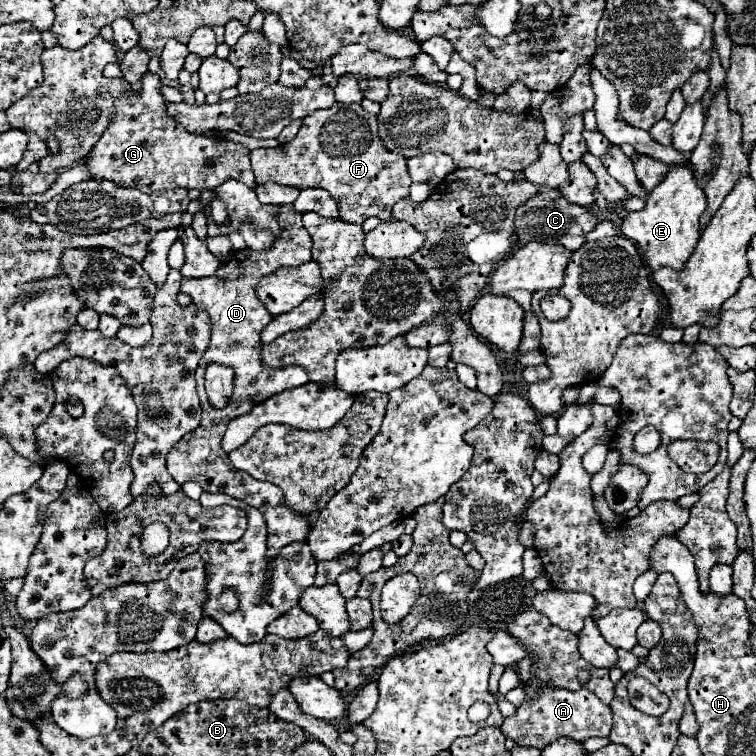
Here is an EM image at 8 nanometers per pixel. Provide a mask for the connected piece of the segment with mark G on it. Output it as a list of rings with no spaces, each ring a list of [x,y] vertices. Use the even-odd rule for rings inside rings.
[[[146,73],[142,77],[140,95],[128,91],[116,101],[114,119],[84,161],[90,179],[108,179],[120,187],[134,187],[148,195],[152,191],[176,187],[214,191],[214,187],[220,187],[226,179],[242,181],[254,189],[256,179],[250,169],[248,147],[222,137],[188,133],[180,123],[168,117],[160,87],[160,77],[154,73]]]

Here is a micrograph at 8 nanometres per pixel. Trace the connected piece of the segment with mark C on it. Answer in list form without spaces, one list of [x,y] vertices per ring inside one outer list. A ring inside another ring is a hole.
[[[542,187],[538,195],[530,201],[526,201],[522,207],[516,211],[516,233],[522,243],[528,241],[544,241],[544,243],[560,243],[570,251],[576,251],[578,247],[584,245],[586,235],[598,225],[598,219],[592,211],[586,207],[568,203],[560,191]]]

